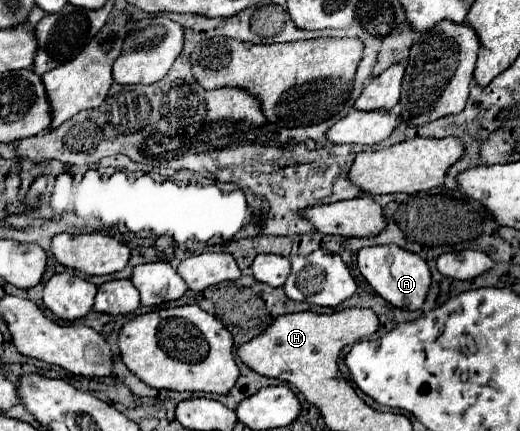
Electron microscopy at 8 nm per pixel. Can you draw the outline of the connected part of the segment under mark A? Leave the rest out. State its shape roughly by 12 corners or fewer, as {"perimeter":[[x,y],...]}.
{"perimeter":[[395,244],[357,252],[357,266],[389,304],[421,308],[427,262]]}

